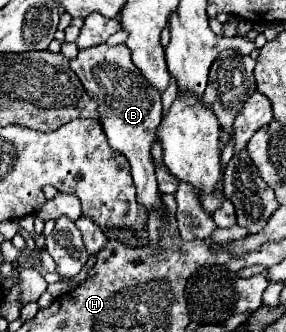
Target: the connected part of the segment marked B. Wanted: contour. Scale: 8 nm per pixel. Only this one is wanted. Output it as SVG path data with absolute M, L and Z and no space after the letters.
M98 44L80 50L80 54L74 60L70 60L70 68L80 78L88 96L96 98L98 102L98 112L102 118L102 128L108 138L108 144L120 154L124 154L130 162L130 170L136 186L136 202L148 214L150 212L164 214L164 204L156 186L154 164L150 156L150 146L156 142L152 132L156 130L156 124L160 124L160 116L162 116L160 90L154 88L142 76L142 72L132 64L126 44L118 44L118 46Z

